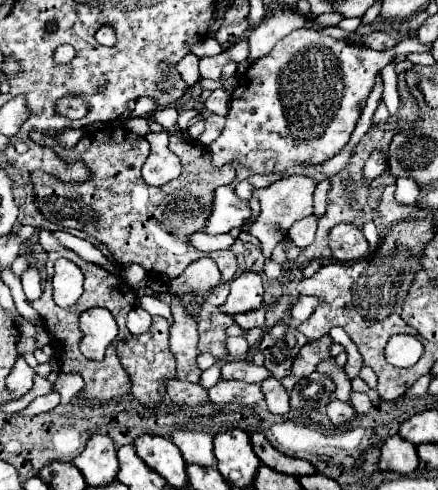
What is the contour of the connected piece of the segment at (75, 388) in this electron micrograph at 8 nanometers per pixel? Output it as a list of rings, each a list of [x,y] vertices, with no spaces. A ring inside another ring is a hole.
[[[60,373],[55,380],[54,389],[61,394],[61,404],[73,400],[73,396],[83,388],[83,378],[76,373]]]

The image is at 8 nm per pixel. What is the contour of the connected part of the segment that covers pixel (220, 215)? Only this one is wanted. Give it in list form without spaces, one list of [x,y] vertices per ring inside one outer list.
[[[219,186],[215,190],[213,214],[207,222],[207,234],[225,234],[233,228],[241,228],[251,218],[251,208],[247,200],[239,200],[231,186]]]

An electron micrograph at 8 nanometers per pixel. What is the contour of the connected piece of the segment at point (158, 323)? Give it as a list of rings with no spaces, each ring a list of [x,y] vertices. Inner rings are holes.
[[[155,316],[149,332],[141,336],[129,336],[117,342],[117,356],[131,378],[131,394],[145,406],[155,406],[161,398],[161,390],[169,378],[175,378],[175,356],[169,350],[169,324],[167,320]],[[165,378],[165,380],[163,380]],[[163,380],[163,386],[161,386]]]

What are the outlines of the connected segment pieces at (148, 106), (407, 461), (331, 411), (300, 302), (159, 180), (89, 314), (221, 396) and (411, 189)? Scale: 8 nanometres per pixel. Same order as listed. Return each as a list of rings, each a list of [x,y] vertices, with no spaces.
[[[139,98],[137,100],[137,104],[135,104],[135,110],[133,110],[128,118],[125,121],[122,121],[122,124],[125,124],[128,120],[135,118],[135,117],[143,117],[145,114],[151,114],[153,110],[157,110],[157,102],[153,100],[153,98]]]
[[[395,434],[383,442],[381,456],[379,456],[379,470],[413,474],[417,466],[419,466],[419,456],[411,442],[407,442],[399,434]]]
[[[331,400],[329,404],[327,404],[327,416],[329,416],[329,420],[333,422],[333,424],[345,424],[345,422],[349,422],[349,420],[353,420],[355,418],[355,410],[353,410],[353,406],[349,404],[349,402],[341,402],[341,400]]]
[[[299,296],[297,302],[291,304],[291,318],[293,318],[293,322],[297,322],[297,324],[305,322],[313,314],[313,310],[317,308],[317,300],[319,298],[313,298],[313,296]]]
[[[149,132],[145,140],[151,144],[151,154],[143,164],[143,180],[147,184],[167,184],[169,180],[181,174],[179,158],[167,148],[169,134],[167,132]]]
[[[93,308],[93,310],[87,310],[81,314],[79,326],[85,334],[81,340],[83,356],[89,360],[103,360],[105,348],[117,336],[115,318],[105,308]]]
[[[219,380],[209,392],[209,402],[225,404],[225,402],[239,402],[239,404],[255,404],[263,398],[259,384],[239,382],[239,380]]]
[[[399,178],[395,186],[397,186],[397,192],[395,192],[397,202],[407,204],[407,206],[413,206],[413,202],[417,202],[419,198],[417,182],[411,182],[411,178]]]

